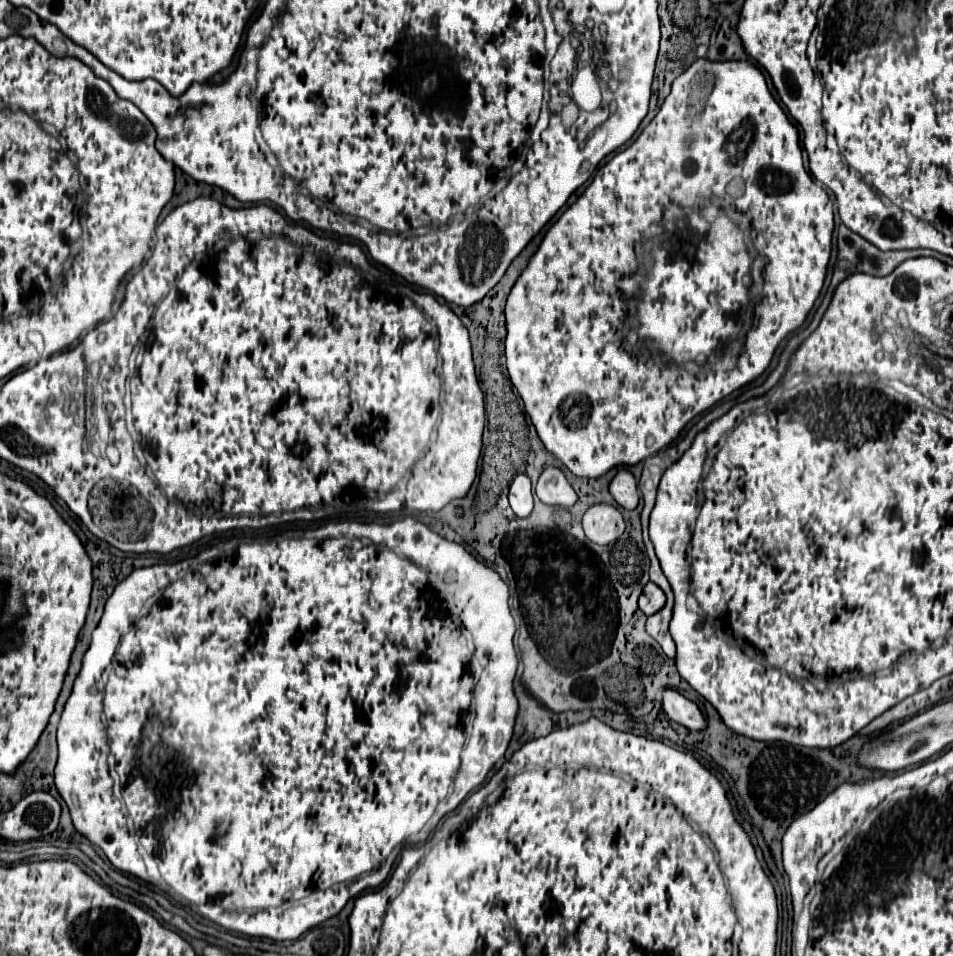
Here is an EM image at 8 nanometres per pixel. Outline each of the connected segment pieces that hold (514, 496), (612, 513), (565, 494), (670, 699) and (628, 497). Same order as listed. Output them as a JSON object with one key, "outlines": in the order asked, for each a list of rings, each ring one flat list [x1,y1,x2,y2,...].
{"outlines":[[[517,474,517,478,511,482,509,504,511,504,513,512,521,518,531,514,531,510,533,510,533,492,531,492,531,480,529,480,527,474]],[[593,504,583,514,585,536,595,544,613,544,625,530,621,512,611,504]],[[553,466,541,472,535,492,541,502,551,504,551,506,573,506,577,502,577,494,567,482,565,474]],[[665,688,663,696,661,696,661,706,663,706,663,712,673,722,677,722,689,730,703,730,705,728,705,718,701,714,701,710,697,708,697,704,687,700,677,690]],[[619,468,619,472,613,476,609,484,609,492,613,494,615,502,623,506,625,510,633,510,639,504,637,482,635,482,635,476,627,468]]]}

